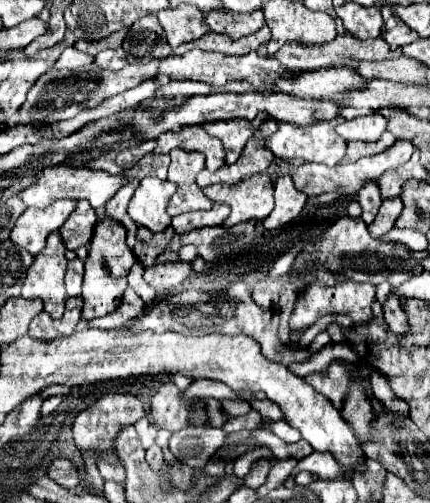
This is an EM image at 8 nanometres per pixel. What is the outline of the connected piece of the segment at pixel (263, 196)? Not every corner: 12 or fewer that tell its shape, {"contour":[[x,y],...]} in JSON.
{"contour":[[263,173],[235,185],[209,185],[211,201],[227,203],[233,227],[273,211],[273,181]]}

